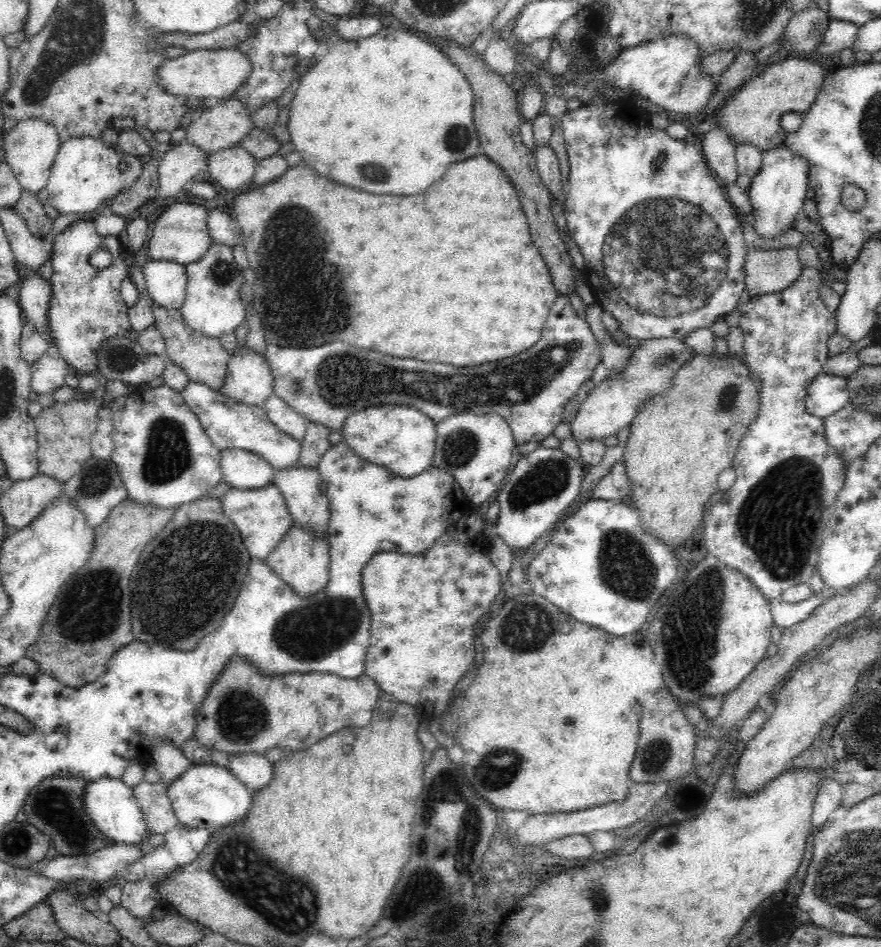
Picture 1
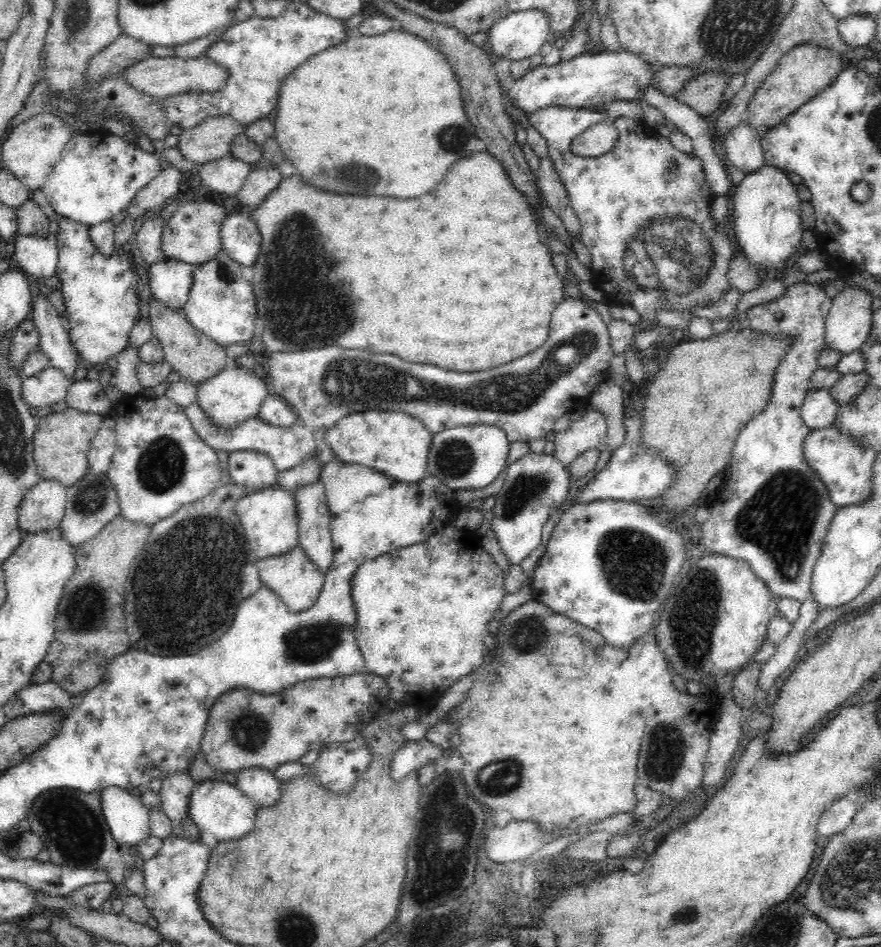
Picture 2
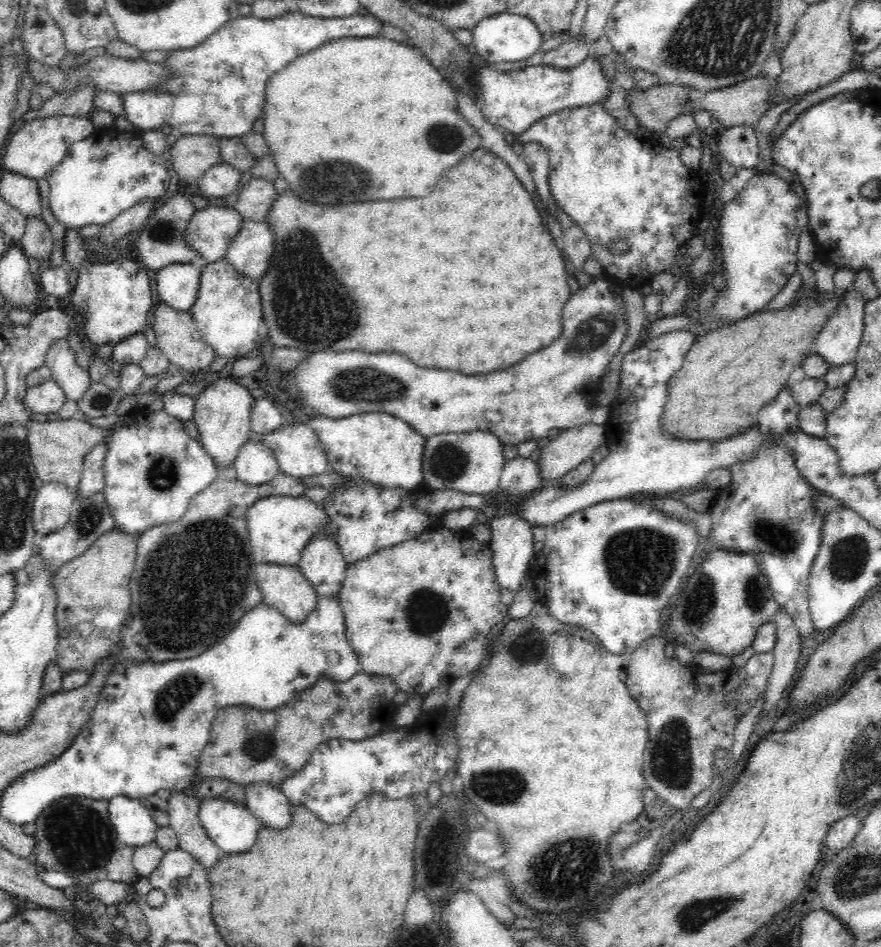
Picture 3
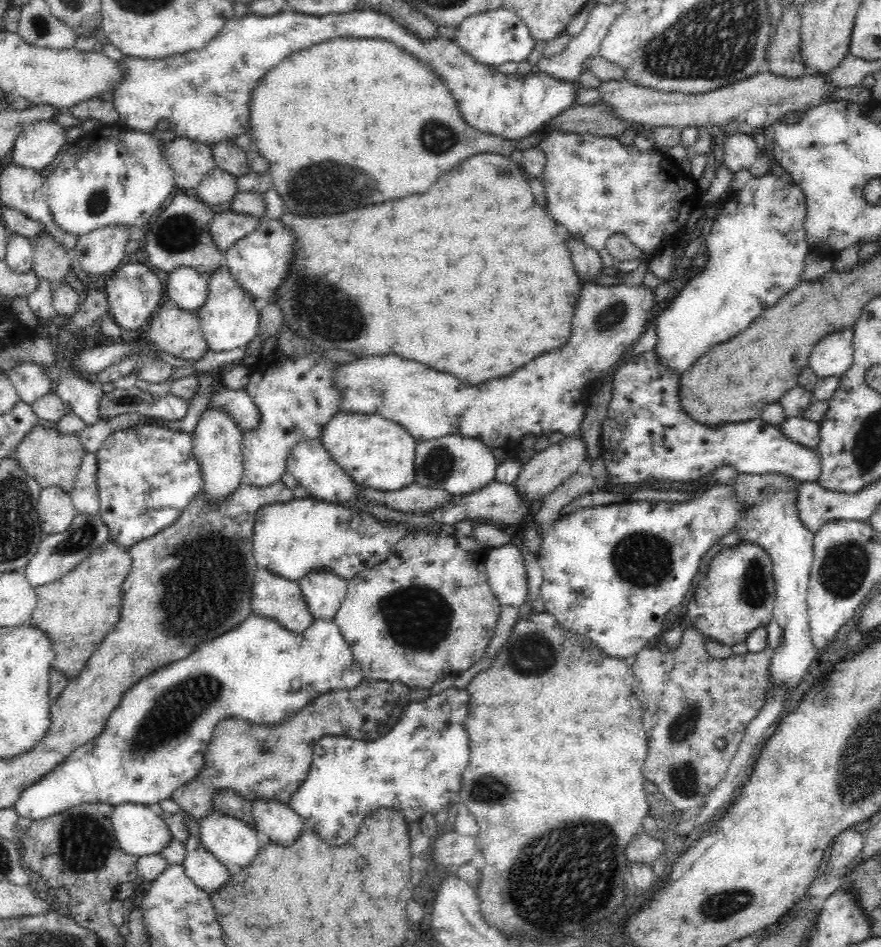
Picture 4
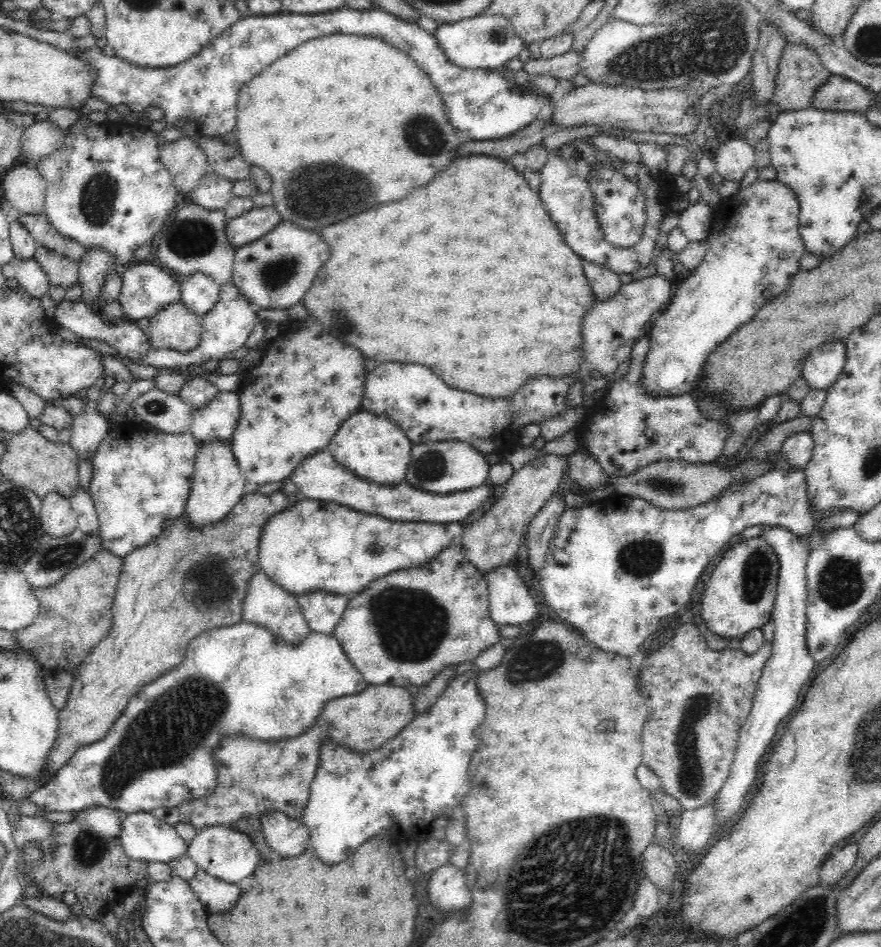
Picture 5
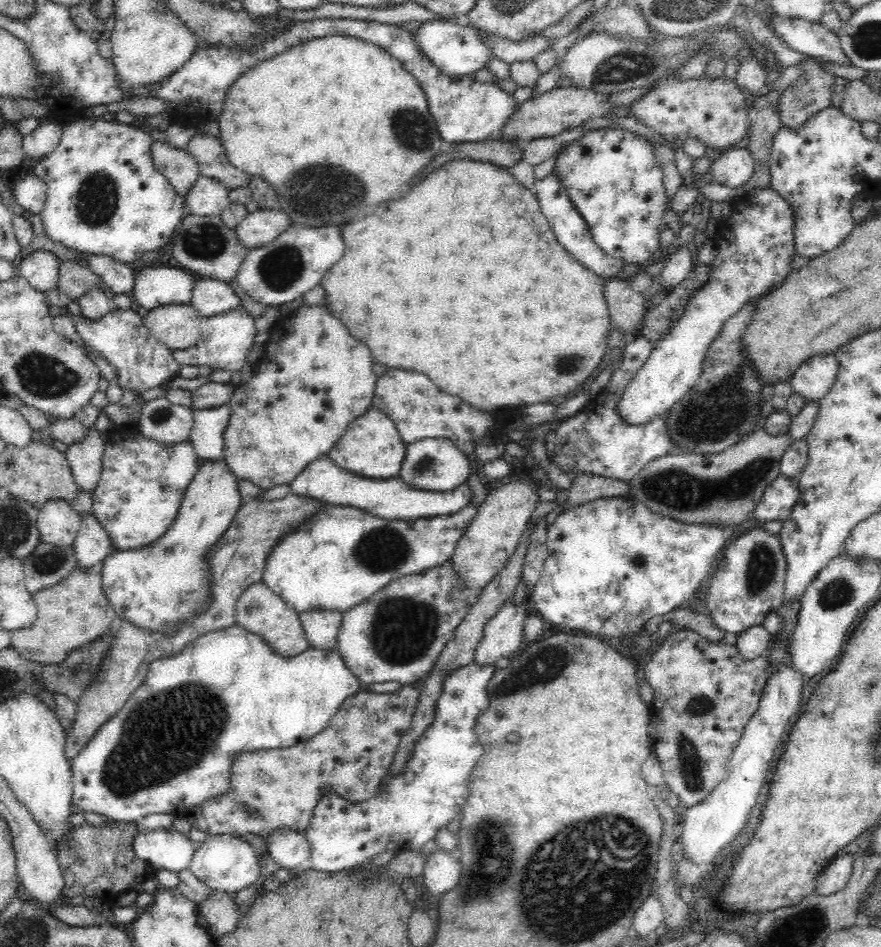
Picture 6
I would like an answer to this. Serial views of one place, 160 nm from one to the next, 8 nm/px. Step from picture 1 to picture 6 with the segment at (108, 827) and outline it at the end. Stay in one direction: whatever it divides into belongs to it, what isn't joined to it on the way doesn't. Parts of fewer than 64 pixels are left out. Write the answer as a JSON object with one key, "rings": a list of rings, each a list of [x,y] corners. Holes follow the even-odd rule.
{"rings":[[[169,828],[137,831],[133,851],[145,863],[179,873],[189,870],[196,846],[188,836]]]}

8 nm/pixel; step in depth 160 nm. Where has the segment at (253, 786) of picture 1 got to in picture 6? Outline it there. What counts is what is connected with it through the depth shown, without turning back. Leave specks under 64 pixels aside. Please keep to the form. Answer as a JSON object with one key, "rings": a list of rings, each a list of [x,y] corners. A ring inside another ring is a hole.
{"rings":[[[280,829],[266,840],[269,859],[281,868],[298,870],[310,863],[310,845],[304,833]]]}

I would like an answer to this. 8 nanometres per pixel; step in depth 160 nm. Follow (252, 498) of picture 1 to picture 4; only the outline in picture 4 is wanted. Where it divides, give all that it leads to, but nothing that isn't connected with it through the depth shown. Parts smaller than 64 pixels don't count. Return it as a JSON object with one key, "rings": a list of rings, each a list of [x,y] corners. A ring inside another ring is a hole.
{"rings":[[[288,496],[288,502],[282,501],[262,507],[256,513],[253,530],[253,555],[257,560],[258,568],[269,570],[270,573],[290,579],[291,582],[297,584],[304,576],[312,574],[312,571],[328,571],[330,574],[350,582],[350,579],[362,574],[363,570],[384,562],[397,542],[420,531],[428,533],[432,537],[450,535],[443,528],[436,526],[419,528],[408,523],[385,522],[362,510],[354,508],[348,510],[348,507],[343,505],[324,502],[312,496],[300,499]]]}

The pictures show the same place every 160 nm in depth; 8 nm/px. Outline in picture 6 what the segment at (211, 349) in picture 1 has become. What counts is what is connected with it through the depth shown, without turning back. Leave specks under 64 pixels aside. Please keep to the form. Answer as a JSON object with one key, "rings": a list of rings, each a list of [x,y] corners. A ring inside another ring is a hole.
{"rings":[[[162,305],[143,312],[146,328],[168,348],[186,350],[198,342],[202,317],[190,305]]]}

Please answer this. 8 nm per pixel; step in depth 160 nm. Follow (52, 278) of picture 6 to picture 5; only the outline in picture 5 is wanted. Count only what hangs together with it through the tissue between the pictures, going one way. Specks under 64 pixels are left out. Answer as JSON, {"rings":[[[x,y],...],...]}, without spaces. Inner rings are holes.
{"rings":[[[35,256],[28,258],[28,260],[20,260],[14,257],[2,267],[2,274],[5,278],[18,280],[18,285],[34,298],[41,299],[48,293],[52,285]]]}

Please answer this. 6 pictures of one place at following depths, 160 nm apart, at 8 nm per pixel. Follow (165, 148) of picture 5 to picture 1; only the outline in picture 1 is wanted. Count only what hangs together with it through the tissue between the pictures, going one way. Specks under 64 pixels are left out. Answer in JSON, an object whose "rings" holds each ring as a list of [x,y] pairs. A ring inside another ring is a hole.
{"rings":[[[225,99],[197,115],[186,130],[185,141],[211,155],[239,146],[242,138],[253,129],[247,109],[237,100]]]}

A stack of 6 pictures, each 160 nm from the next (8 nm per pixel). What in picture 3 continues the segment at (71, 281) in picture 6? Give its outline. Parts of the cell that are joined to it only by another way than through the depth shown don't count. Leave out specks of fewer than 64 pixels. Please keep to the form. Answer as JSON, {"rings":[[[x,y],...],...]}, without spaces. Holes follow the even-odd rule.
{"rings":[[[27,217],[26,230],[23,238],[17,242],[24,249],[25,255],[47,261],[54,249],[52,232],[42,217]]]}

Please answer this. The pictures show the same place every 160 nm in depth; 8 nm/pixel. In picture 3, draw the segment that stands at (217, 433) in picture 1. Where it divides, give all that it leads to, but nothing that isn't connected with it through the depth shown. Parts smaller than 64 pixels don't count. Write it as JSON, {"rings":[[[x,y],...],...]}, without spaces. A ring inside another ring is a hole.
{"rings":[[[288,424],[272,431],[270,434],[256,435],[250,433],[254,439],[259,439],[274,451],[282,473],[294,478],[304,478],[306,476],[316,476],[324,474],[329,467],[325,450],[320,445],[316,433],[309,424]]]}

